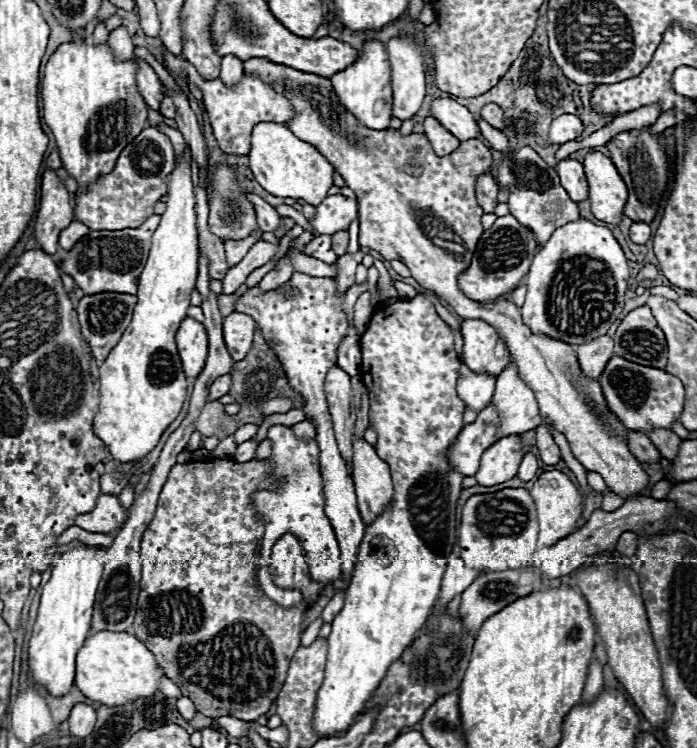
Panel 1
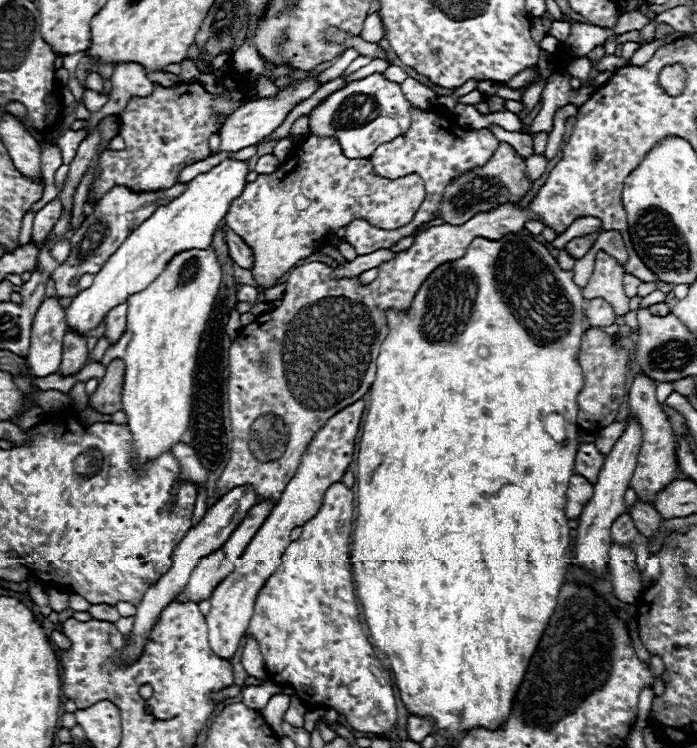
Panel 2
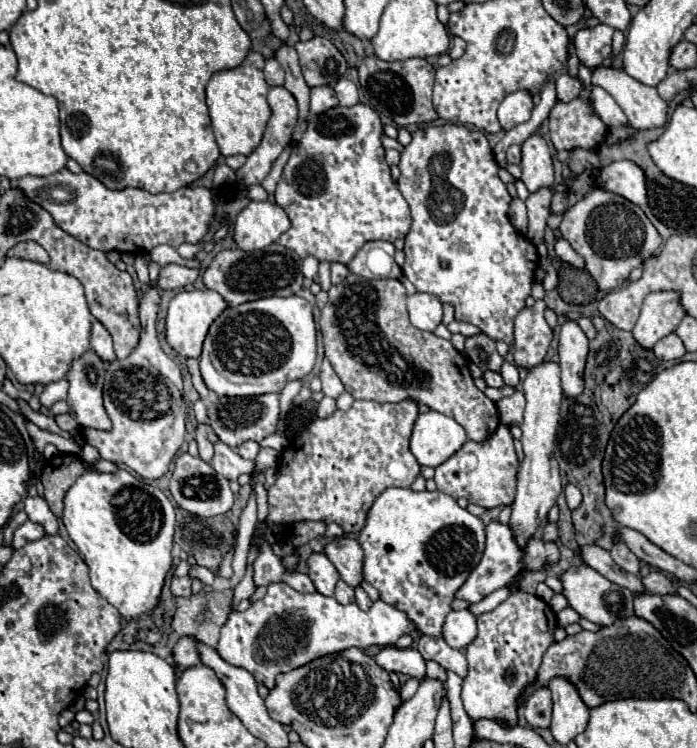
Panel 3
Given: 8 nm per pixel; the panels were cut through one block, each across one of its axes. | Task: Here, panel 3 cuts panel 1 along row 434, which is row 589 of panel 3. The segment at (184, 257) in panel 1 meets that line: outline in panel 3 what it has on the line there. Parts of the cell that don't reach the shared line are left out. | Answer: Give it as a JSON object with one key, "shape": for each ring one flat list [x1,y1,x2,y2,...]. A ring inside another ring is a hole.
{"shape":[[120,468,114,474,84,472,64,496,64,514,62,522,70,540,76,544,84,562,90,568,92,586,120,610,126,620,138,618,144,612,150,612,160,598,164,578,172,568,172,536,174,536,174,506,156,486,150,486]]}

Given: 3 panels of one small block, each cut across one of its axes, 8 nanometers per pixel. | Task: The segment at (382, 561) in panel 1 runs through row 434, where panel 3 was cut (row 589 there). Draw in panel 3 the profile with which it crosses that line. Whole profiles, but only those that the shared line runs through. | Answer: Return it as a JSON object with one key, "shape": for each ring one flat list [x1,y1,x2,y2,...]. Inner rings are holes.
{"shape":[[388,488,384,490,372,504,372,508,368,510,368,518,366,518,366,526,360,530,358,534,358,542,364,550,364,580,370,582,378,592,380,592,380,598,388,604,396,604,400,610,408,612,410,620,414,620,418,624,418,630,424,632,424,634,430,634,430,636,436,636,440,638,442,636,442,624,446,620,446,614,450,612,450,604,454,600,454,594,456,590,466,582,466,578,470,576,470,572,478,566,480,558,482,558,482,552,484,552,484,542,486,542,486,532,484,532,484,524,478,516,472,516,468,510,460,508,456,504,456,500,448,494,442,494,442,492,414,492,410,488]]}

